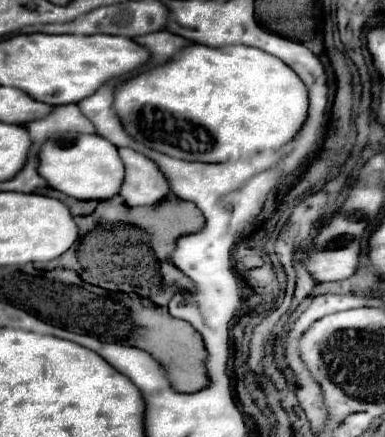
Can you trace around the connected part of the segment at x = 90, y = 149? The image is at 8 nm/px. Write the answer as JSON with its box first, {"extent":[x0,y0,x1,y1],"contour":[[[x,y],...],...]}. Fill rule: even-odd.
{"extent":[38,132,124,200],"contour":[[[58,132],[46,138],[38,150],[38,174],[48,186],[78,200],[106,200],[118,194],[124,180],[124,164],[120,162],[116,146],[98,134],[82,132]]]}

